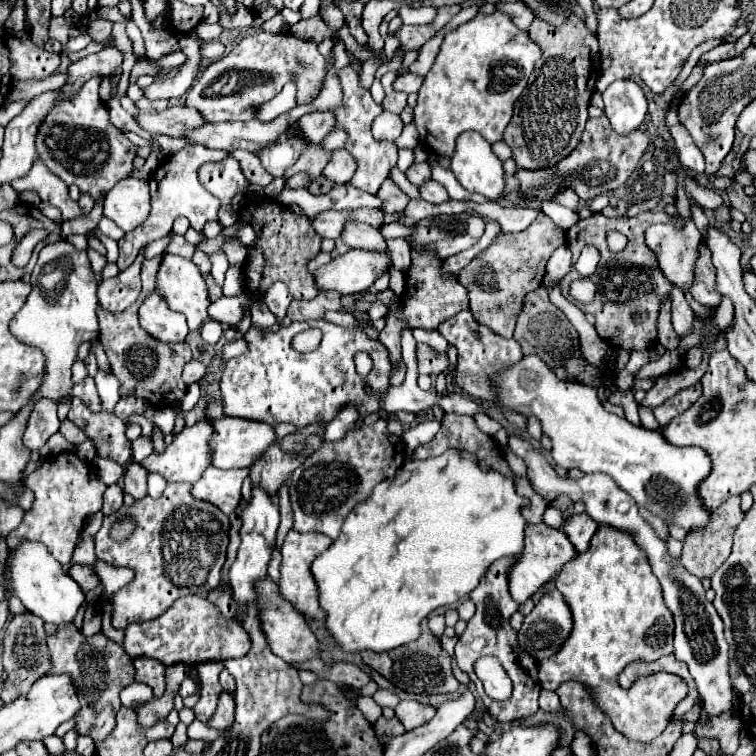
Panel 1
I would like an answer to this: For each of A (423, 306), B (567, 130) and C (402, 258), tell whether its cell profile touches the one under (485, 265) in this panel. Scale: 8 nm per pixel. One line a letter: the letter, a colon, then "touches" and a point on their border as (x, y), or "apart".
A: touches (465, 288)
B: apart
C: apart

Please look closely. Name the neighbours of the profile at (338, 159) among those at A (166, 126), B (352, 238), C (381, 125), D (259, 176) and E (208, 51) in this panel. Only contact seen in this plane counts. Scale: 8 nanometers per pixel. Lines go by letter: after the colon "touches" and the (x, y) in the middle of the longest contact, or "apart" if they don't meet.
A: apart
B: apart
C: apart
D: apart
E: apart

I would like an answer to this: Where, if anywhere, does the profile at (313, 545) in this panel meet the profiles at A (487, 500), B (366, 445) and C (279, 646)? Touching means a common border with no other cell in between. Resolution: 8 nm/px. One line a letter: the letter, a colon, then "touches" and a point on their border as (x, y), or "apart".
A: touches (316, 582)
B: touches (314, 531)
C: touches (289, 601)

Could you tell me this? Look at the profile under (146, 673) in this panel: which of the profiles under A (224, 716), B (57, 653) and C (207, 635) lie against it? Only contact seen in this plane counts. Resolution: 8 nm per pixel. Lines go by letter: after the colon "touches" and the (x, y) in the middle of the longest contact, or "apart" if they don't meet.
A: apart
B: touches (135, 670)
C: touches (152, 658)

